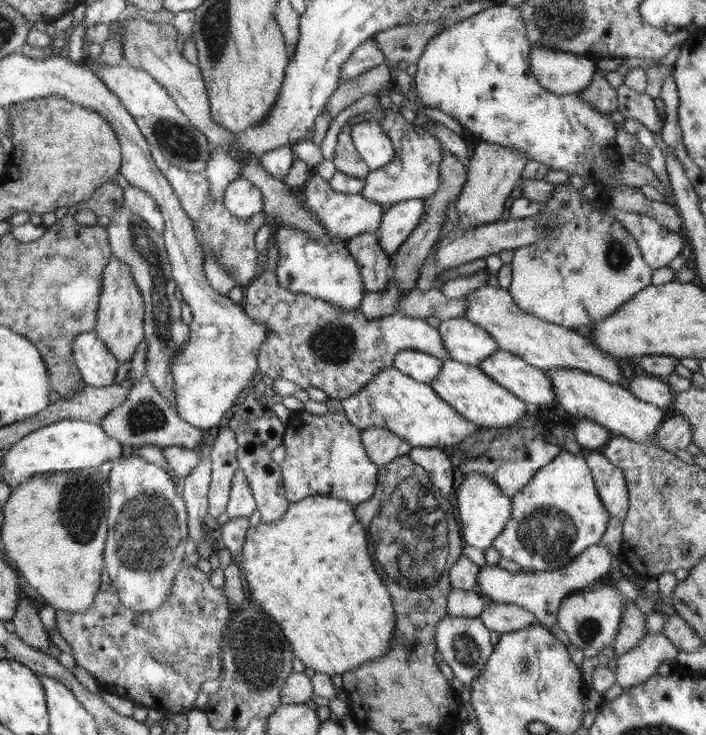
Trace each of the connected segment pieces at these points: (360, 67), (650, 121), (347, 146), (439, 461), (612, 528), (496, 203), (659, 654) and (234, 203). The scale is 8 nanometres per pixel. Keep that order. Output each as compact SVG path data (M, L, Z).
M370 37L360 44L360 46L356 47L356 50L351 53L348 60L342 64L340 82L355 79L362 72L366 72L385 61L384 54L380 52L378 44L376 44L373 37Z
M623 83L616 88L616 102L616 110L624 116L624 120L635 118L652 133L662 131L664 118L659 116L653 97L634 91Z
M348 121L341 128L341 132L338 134L338 145L336 146L333 164L337 171L347 176L365 180L371 171L356 151L354 141L350 134L352 126Z
M412 447L412 450L408 452L408 457L414 463L426 469L432 484L438 491L443 492L444 496L452 494L457 472L452 467L452 462L443 449L436 447Z
M593 453L586 456L586 464L592 471L600 499L608 509L608 528L600 543L610 547L614 558L621 554L622 526L629 508L628 485L624 473L614 466L604 453Z
M479 143L474 148L474 154L467 165L467 180L462 192L457 196L456 209L458 209L457 228L470 230L482 224L502 220L506 200L516 185L520 182L524 166L528 160L518 152L501 148L496 144Z
M662 633L648 634L626 654L617 656L612 663L616 684L622 688L634 687L648 681L657 673L662 662L676 662L679 649Z
M244 178L228 184L222 200L226 209L240 219L248 219L263 211L260 189Z

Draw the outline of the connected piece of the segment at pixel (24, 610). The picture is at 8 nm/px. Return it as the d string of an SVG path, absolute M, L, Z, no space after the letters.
M20 598L12 622L14 622L14 628L16 629L15 634L27 646L39 651L41 654L47 654L48 649L52 646L49 632L44 628L39 614L32 607L29 598Z

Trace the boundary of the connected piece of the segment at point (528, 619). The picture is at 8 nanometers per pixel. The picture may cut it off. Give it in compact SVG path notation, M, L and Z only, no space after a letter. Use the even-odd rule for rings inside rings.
M488 602L478 618L488 630L498 633L518 631L538 622L532 612L510 603Z

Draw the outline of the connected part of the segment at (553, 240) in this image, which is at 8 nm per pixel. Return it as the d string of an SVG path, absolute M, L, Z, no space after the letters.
M569 181L565 184L554 184L552 199L544 202L543 212L535 218L536 221L545 220L548 225L556 225L556 228L534 244L514 249L511 262L512 281L507 288L516 306L524 312L569 329L592 326L600 320L606 320L636 292L651 285L654 271L646 264L632 234L616 218L610 217L600 208L595 208L598 205L607 206L606 198L585 201L580 197L584 197L582 190L572 186Z

